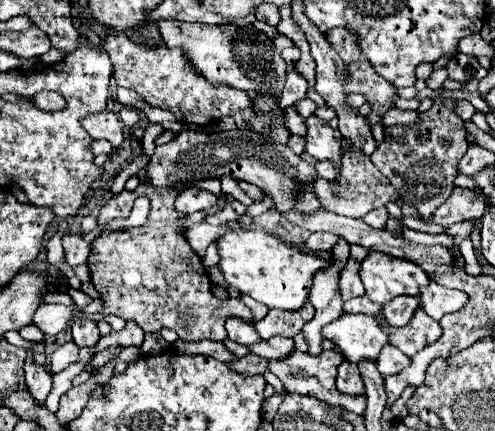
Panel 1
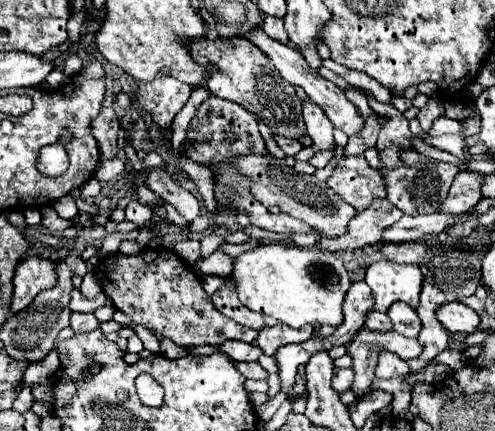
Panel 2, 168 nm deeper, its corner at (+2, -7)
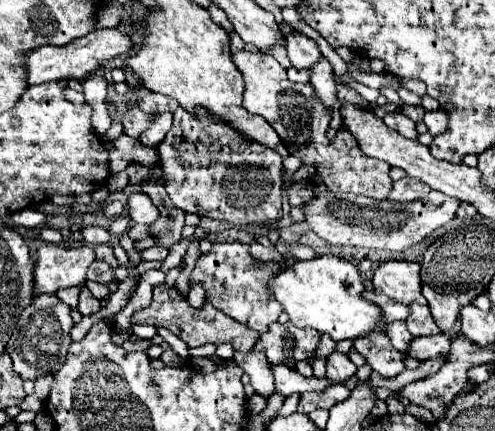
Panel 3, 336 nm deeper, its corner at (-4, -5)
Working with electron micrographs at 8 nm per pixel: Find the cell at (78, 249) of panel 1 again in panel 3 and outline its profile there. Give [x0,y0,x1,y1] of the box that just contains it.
[7,295,73,379]

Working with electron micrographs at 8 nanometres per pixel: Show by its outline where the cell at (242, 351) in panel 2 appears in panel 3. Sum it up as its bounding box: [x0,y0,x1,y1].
[237,351,275,397]

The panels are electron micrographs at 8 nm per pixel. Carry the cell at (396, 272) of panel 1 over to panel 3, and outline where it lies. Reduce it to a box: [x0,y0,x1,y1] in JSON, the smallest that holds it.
[373,259,427,305]

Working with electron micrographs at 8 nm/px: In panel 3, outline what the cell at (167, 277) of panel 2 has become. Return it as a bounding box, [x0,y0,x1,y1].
[131,283,259,353]

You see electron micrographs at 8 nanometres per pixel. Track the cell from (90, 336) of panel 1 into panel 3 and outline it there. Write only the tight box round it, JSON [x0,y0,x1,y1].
[77,287,101,317]

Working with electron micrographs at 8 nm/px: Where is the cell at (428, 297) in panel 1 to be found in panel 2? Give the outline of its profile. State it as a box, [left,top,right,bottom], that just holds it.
[437,303,479,333]

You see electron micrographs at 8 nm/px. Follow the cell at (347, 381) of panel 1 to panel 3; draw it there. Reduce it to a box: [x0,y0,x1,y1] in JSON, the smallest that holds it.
[327,353,357,383]

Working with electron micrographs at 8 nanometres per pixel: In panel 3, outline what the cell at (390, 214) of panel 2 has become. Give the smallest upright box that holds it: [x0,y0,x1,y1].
[389,177,429,203]

